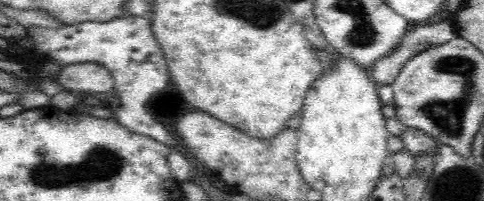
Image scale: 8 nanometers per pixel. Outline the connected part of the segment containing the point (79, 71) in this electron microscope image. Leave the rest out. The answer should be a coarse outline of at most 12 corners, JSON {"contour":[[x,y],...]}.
{"contour":[[74,63],[61,69],[64,90],[108,93],[111,73],[97,63]]}

